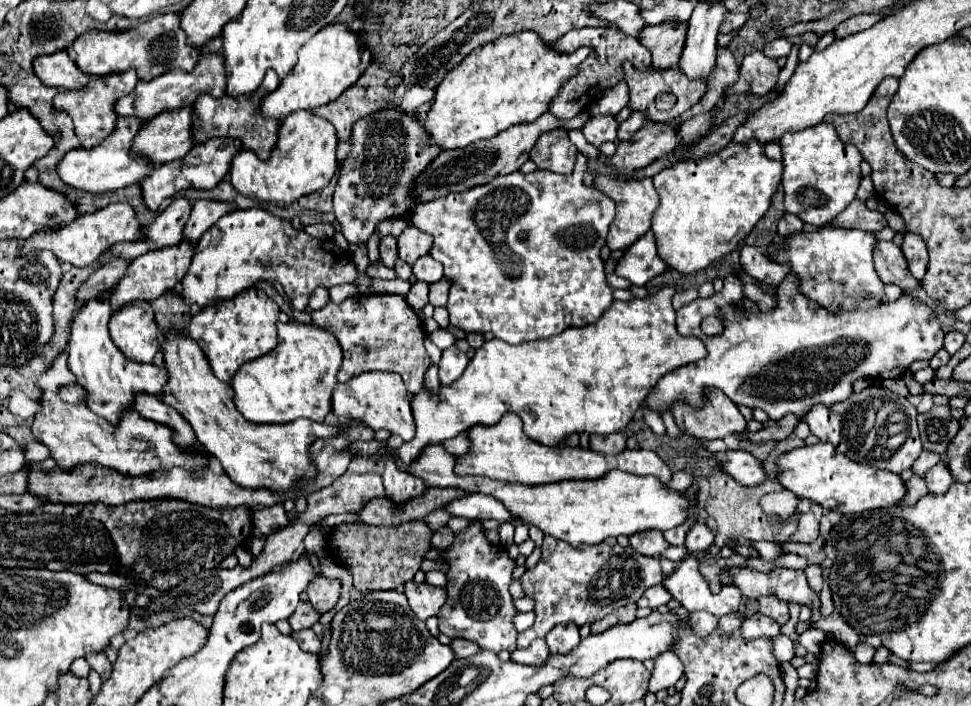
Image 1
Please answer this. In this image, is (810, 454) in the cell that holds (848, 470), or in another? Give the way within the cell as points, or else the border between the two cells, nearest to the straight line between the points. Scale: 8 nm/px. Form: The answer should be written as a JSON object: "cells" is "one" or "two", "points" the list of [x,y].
{"cells":"one","points":[[828,463]]}

